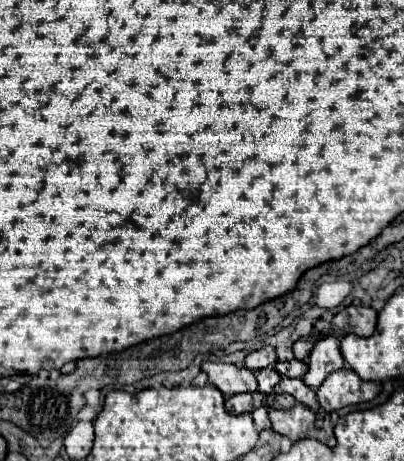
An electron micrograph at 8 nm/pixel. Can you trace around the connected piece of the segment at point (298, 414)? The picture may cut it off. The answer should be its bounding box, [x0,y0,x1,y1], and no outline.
[267,404,327,442]

